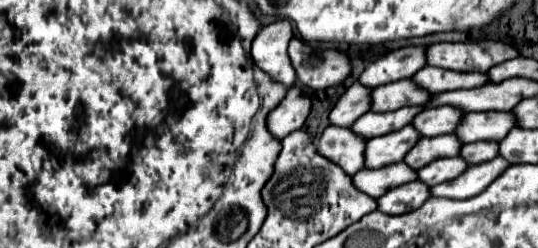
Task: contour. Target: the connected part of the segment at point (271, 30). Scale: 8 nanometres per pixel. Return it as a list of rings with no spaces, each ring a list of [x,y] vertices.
[[[275,21],[265,25],[253,39],[251,57],[255,65],[265,71],[273,81],[291,87],[295,83],[295,71],[291,67],[287,45],[293,37],[289,21]]]

